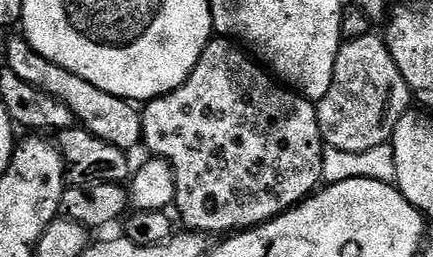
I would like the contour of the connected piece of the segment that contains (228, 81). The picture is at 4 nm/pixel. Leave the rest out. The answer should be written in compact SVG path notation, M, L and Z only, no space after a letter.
M220 36L211 39L204 47L202 58L196 63L192 75L188 75L186 82L173 89L171 93L166 93L162 97L155 97L154 100L145 102L141 115L142 140L145 148L150 148L149 152L153 156L163 157L172 167L174 186L176 187L174 205L176 210L178 209L179 215L182 216L182 221L186 224L183 226L187 230L203 235L211 235L210 233L233 235L239 231L257 229L258 226L265 225L272 218L287 213L295 205L302 204L307 197L311 196L323 184L322 150L324 142L320 135L320 123L318 122L318 110L315 102L275 80L249 52L243 51L233 40Z

